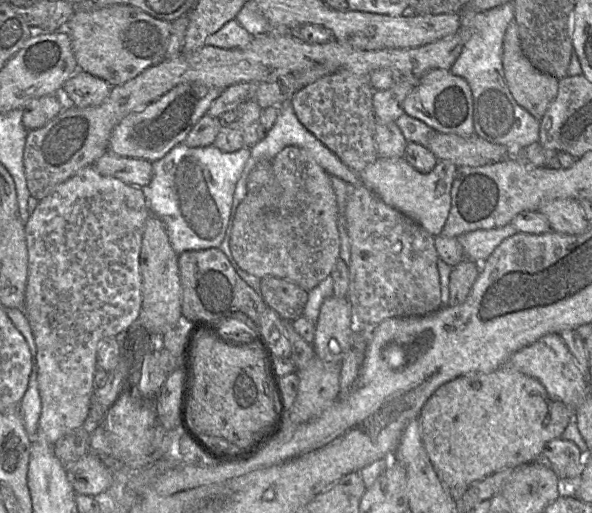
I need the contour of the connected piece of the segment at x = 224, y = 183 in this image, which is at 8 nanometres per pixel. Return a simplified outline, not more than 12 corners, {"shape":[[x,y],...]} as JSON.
{"shape":[[180,143],[142,188],[178,256],[219,248],[248,147]]}

